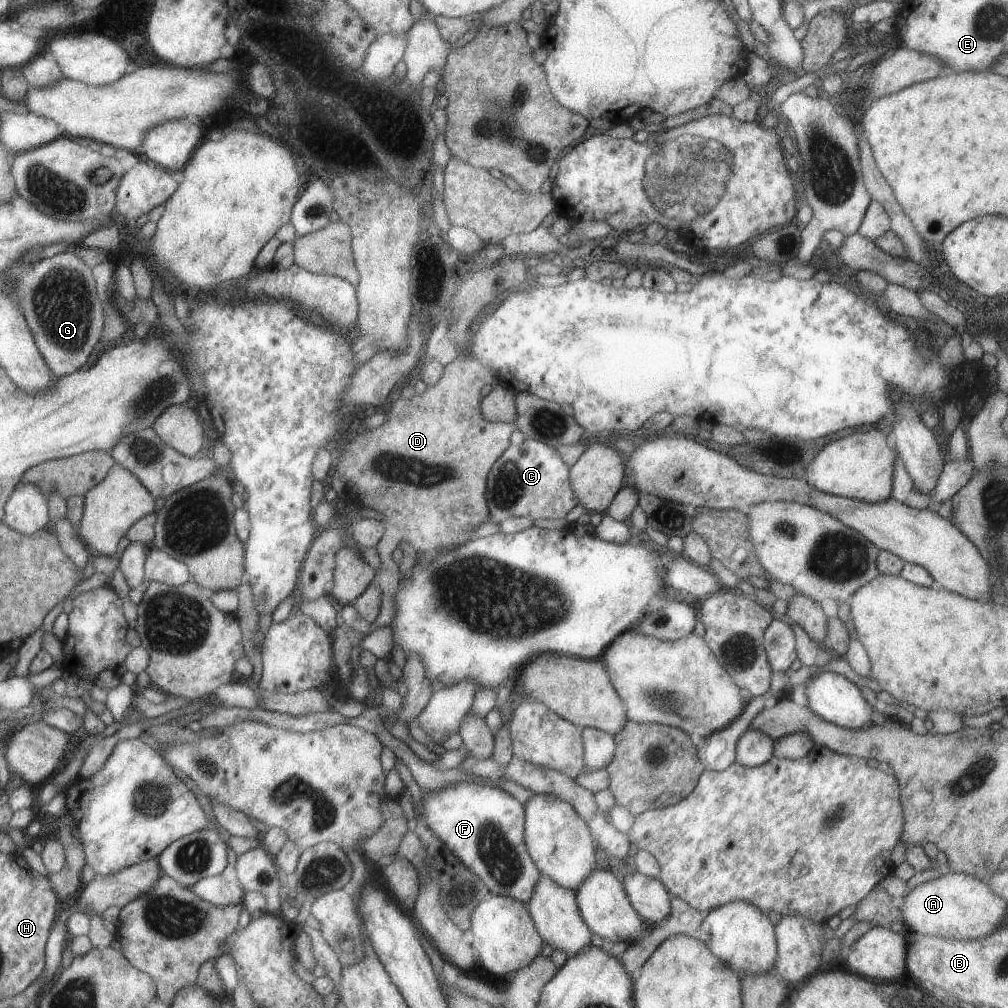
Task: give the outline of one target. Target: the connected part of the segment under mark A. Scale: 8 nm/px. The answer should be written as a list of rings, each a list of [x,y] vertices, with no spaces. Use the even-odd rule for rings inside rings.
[[[948,872],[935,880],[927,880],[915,888],[907,889],[905,897],[896,903],[902,914],[900,920],[910,936],[935,935],[946,939],[970,941],[983,939],[1002,926],[1006,900],[994,895],[983,880],[973,875]]]

